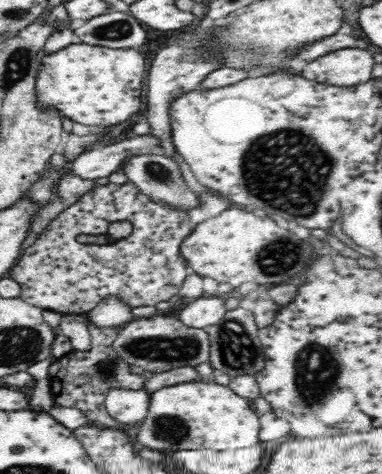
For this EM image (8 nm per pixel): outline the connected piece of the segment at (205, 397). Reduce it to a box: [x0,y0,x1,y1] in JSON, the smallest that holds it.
[138,381,260,452]

